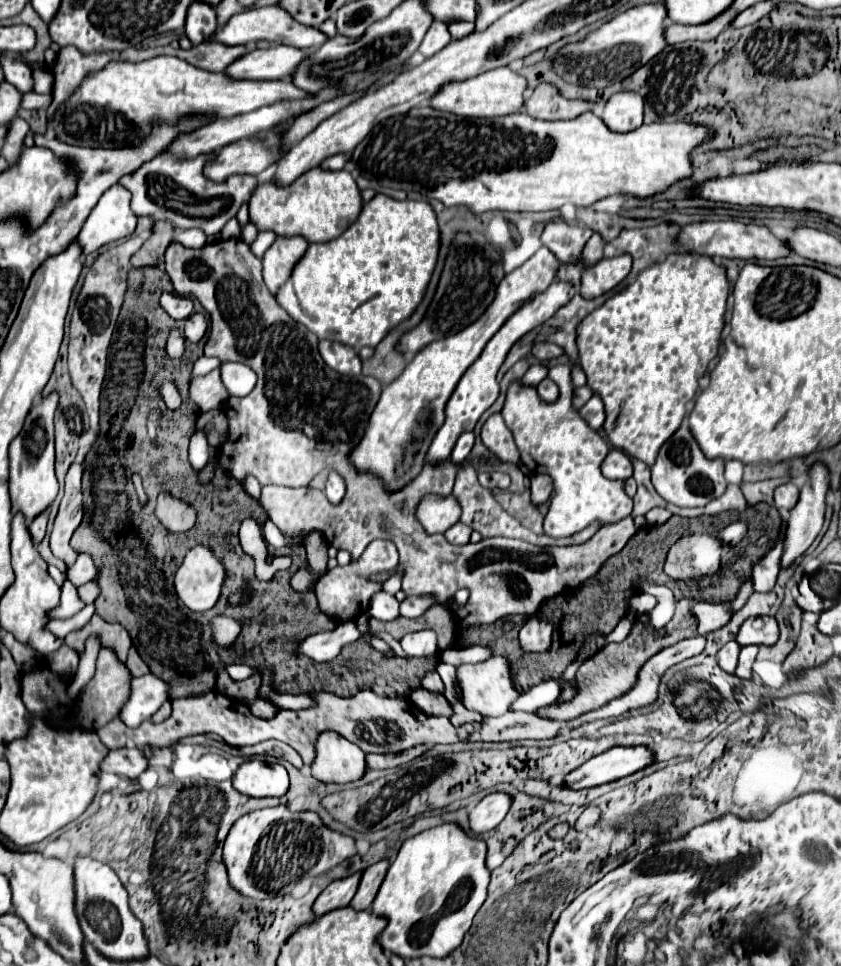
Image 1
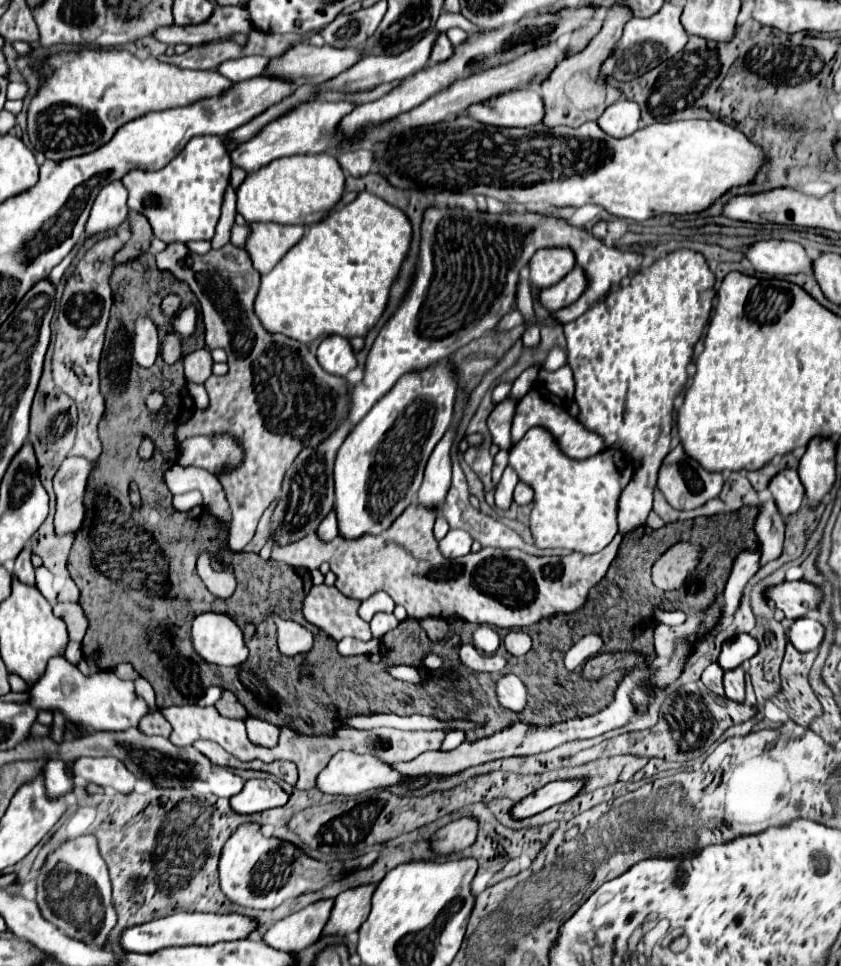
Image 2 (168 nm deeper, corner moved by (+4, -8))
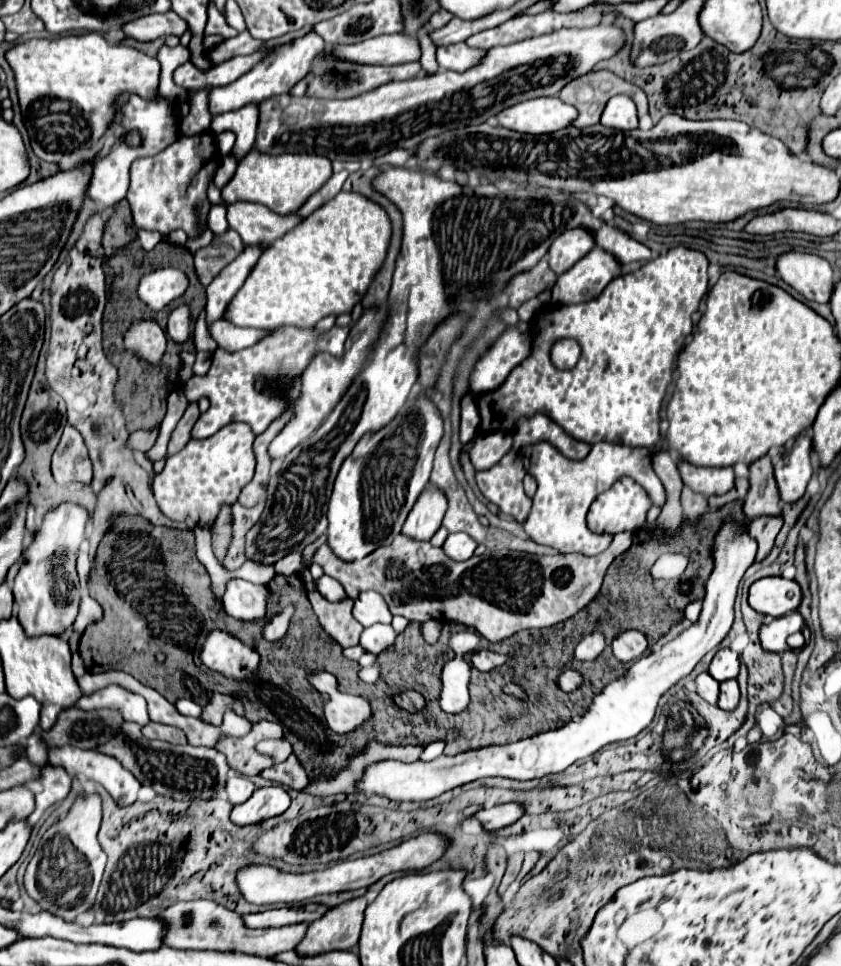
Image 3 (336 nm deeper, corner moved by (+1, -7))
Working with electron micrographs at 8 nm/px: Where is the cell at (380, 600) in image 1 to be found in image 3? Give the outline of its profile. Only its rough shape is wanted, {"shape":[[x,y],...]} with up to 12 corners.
{"shape":[[371,625],[361,633],[365,653],[379,655],[395,641],[391,625]]}

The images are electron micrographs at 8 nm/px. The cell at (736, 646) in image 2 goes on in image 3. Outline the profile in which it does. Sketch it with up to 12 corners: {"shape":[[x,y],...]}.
{"shape":[[719,649],[707,673],[719,683],[735,679],[739,655]]}

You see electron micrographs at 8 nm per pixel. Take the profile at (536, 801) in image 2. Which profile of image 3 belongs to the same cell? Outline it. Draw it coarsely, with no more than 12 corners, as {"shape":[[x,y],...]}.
{"shape":[[521,805],[483,807],[473,815],[485,831],[497,831],[523,815]]}

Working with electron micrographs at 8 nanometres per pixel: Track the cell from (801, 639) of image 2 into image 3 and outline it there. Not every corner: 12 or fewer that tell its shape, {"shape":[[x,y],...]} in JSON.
{"shape":[[789,613],[759,627],[765,651],[787,651],[787,637],[807,625],[799,613]]}

